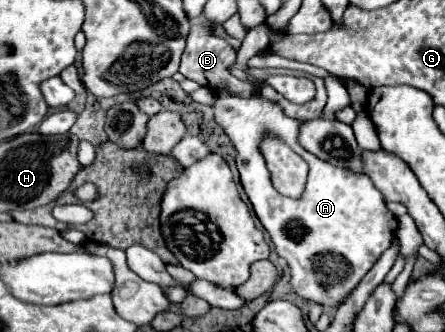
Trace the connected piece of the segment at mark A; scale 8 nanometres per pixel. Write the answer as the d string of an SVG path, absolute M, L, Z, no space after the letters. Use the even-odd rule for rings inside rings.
M223 91L223 93L219 93L219 97L213 105L213 111L215 111L215 121L225 129L225 133L229 135L229 139L233 141L233 145L237 149L237 169L241 173L241 185L243 185L243 189L245 189L245 193L247 193L247 197L253 205L253 211L259 217L259 221L263 223L263 227L269 231L277 253L291 267L291 287L293 287L293 291L307 301L321 303L325 309L339 307L343 303L343 299L363 279L365 271L369 271L369 267L373 267L373 263L381 257L381 253L391 247L391 241L395 237L397 217L391 211L387 211L381 191L371 183L371 179L367 175L359 175L359 173L353 173L353 171L347 171L347 169L343 171L335 165L329 165L327 161L321 161L319 157L315 157L307 149L303 149L299 145L299 139L297 139L301 121L287 117L277 105L273 105L269 101L263 101L263 99L257 99L257 97L241 99L241 97L233 97L231 93ZM263 133L277 135L297 155L301 155L307 161L309 179L307 179L307 187L305 187L305 193L303 193L301 199L293 201L289 197L279 195L273 189L271 179L269 179L269 169L265 165L263 155L259 153L259 141L261 141Z

